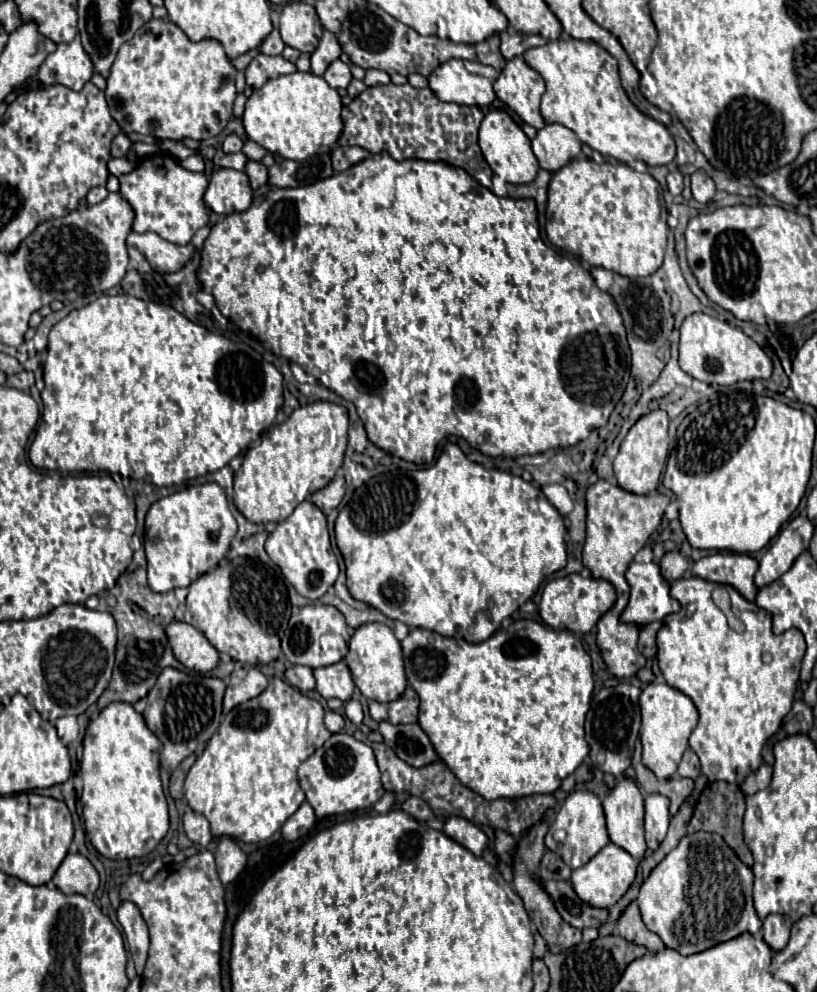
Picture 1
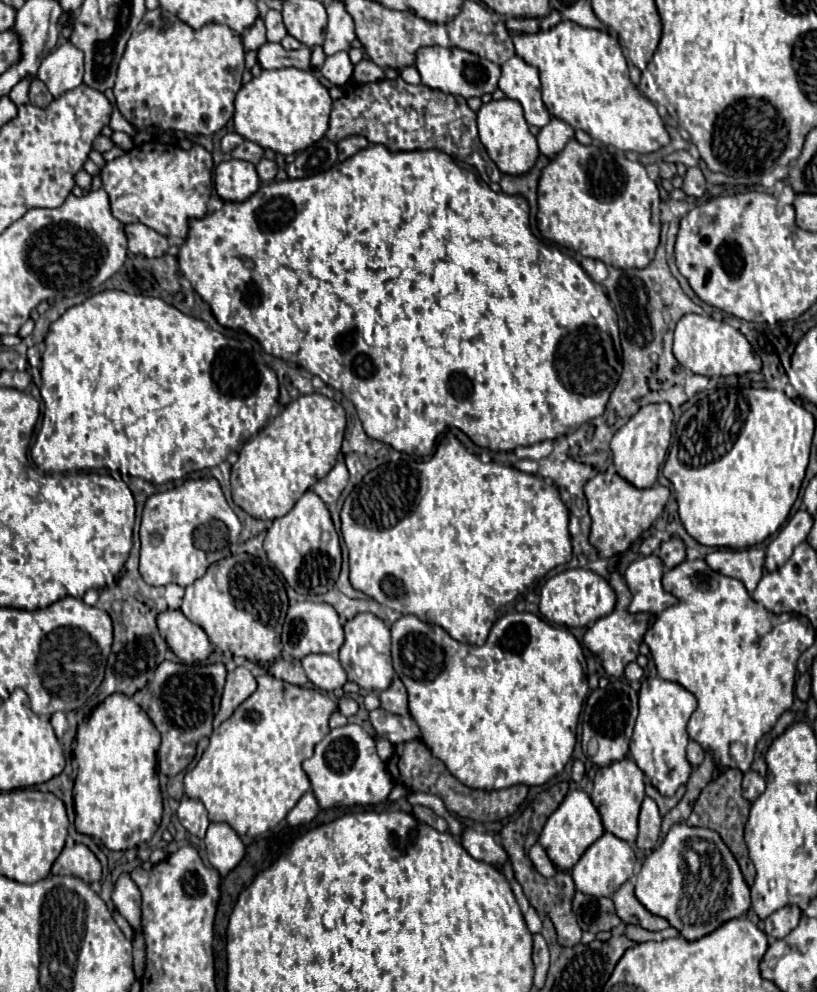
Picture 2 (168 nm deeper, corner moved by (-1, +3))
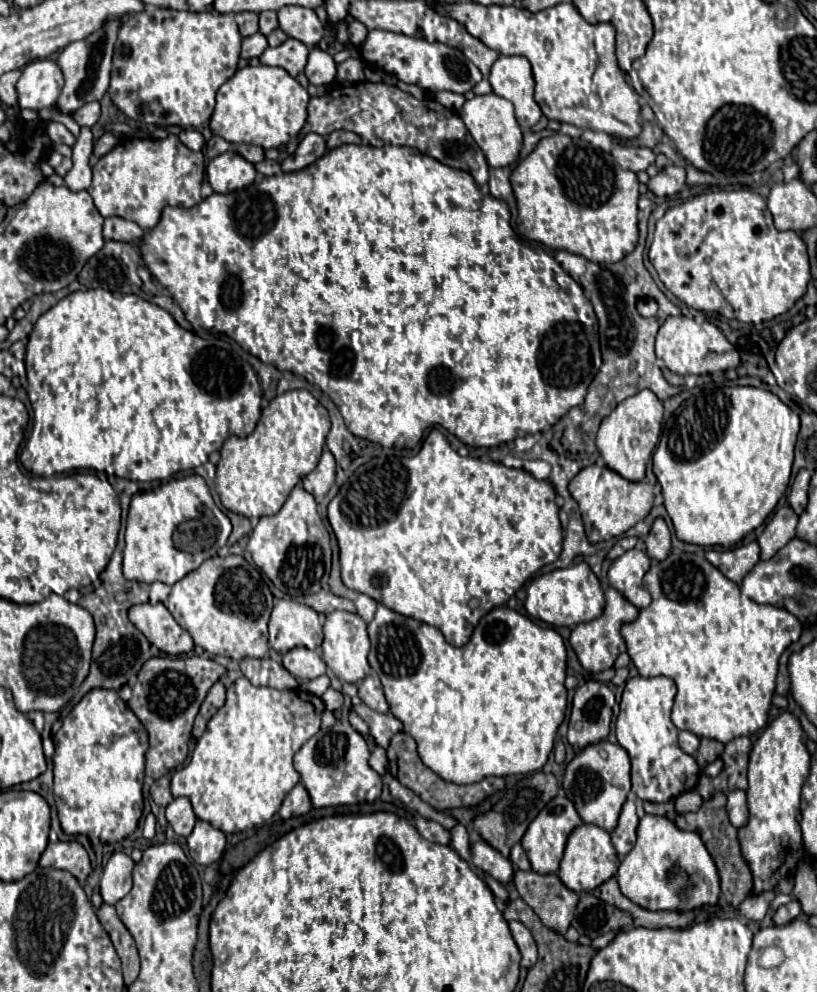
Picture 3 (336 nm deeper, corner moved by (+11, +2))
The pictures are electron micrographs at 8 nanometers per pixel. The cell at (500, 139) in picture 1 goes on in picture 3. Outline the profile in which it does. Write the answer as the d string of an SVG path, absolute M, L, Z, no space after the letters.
M494 93L474 97L464 103L460 117L466 123L476 145L482 149L490 167L508 167L518 159L522 149L522 129L514 117L514 105L508 99L498 97Z

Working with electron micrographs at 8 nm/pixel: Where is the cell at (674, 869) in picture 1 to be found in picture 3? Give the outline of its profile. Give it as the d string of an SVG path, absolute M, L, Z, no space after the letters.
M644 815L638 825L638 841L618 867L620 891L648 911L688 913L720 901L720 877L714 859L698 833L678 829L670 819Z

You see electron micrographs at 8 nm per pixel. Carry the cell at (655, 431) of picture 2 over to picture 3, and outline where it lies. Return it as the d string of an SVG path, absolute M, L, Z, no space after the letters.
M648 389L618 403L618 407L602 421L602 425L598 429L598 437L596 437L596 447L608 469L612 469L614 473L622 475L628 481L644 479L646 463L650 461L652 451L660 437L662 411L664 411L664 407L662 407L660 399Z

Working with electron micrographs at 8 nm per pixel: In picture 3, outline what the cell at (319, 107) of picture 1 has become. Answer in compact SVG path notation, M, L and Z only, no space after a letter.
M244 67L238 69L216 93L216 109L210 119L212 133L238 145L258 145L262 149L278 149L296 139L308 119L308 91L280 67Z

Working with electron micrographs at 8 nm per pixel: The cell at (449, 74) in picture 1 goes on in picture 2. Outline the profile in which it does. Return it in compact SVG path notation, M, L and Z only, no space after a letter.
M424 46L416 52L414 60L416 70L420 72L420 78L426 86L434 90L442 90L444 94L458 94L464 98L472 96L484 96L492 94L498 88L498 78L500 78L500 66L480 58L472 52L460 50L460 48L442 48L442 46Z

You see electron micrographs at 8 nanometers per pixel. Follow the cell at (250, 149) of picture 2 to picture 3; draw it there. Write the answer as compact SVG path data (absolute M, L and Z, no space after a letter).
M236 145L236 151L250 163L260 163L264 159L264 149L256 145Z

